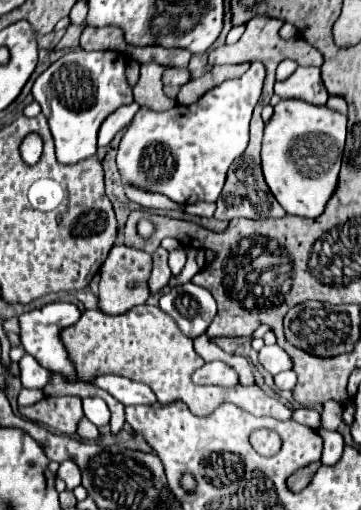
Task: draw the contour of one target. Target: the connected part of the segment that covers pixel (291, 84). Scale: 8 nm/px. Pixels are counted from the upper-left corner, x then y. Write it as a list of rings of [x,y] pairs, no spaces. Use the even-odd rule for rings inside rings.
[[[298,66],[290,78],[274,84],[274,92],[280,98],[298,98],[298,100],[310,102],[314,106],[324,106],[328,100],[326,86],[320,76],[320,68]]]

